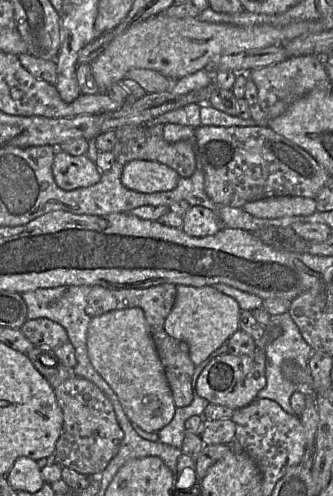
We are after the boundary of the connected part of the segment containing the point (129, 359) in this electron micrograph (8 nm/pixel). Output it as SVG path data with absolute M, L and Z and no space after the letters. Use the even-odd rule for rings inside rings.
M140 308L113 310L93 317L87 332L87 348L92 365L116 393L132 425L157 433L171 422L177 407Z

